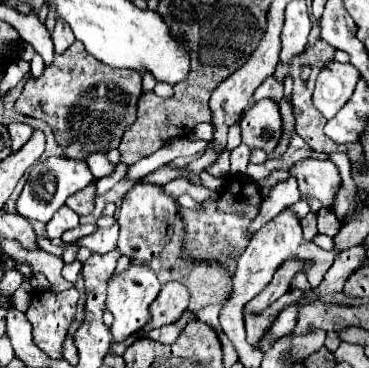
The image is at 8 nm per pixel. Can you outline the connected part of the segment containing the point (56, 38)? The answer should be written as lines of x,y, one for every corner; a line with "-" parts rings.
56,19
56,27
52,31
52,41
54,41
54,51
64,53
72,43
74,43
74,33
70,31
70,25
66,25
64,19

